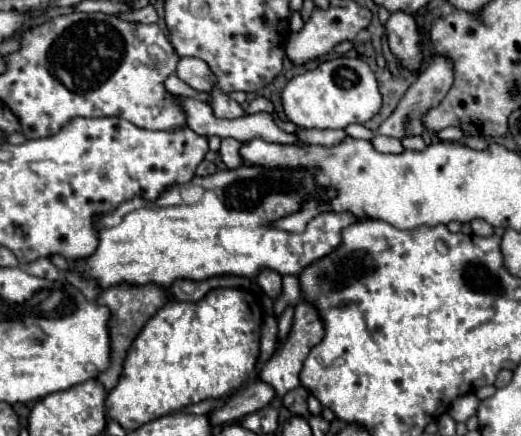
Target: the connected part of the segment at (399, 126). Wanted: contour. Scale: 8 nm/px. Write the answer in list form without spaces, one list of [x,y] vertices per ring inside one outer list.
[[[436,56],[430,66],[426,70],[422,70],[416,78],[416,82],[406,90],[406,94],[402,96],[400,104],[394,108],[394,112],[380,124],[380,134],[384,136],[392,136],[392,138],[408,138],[408,136],[422,136],[426,132],[426,126],[424,126],[424,116],[430,108],[438,106],[446,92],[450,90],[452,86],[452,68],[448,68],[448,60],[440,60],[440,56]]]

